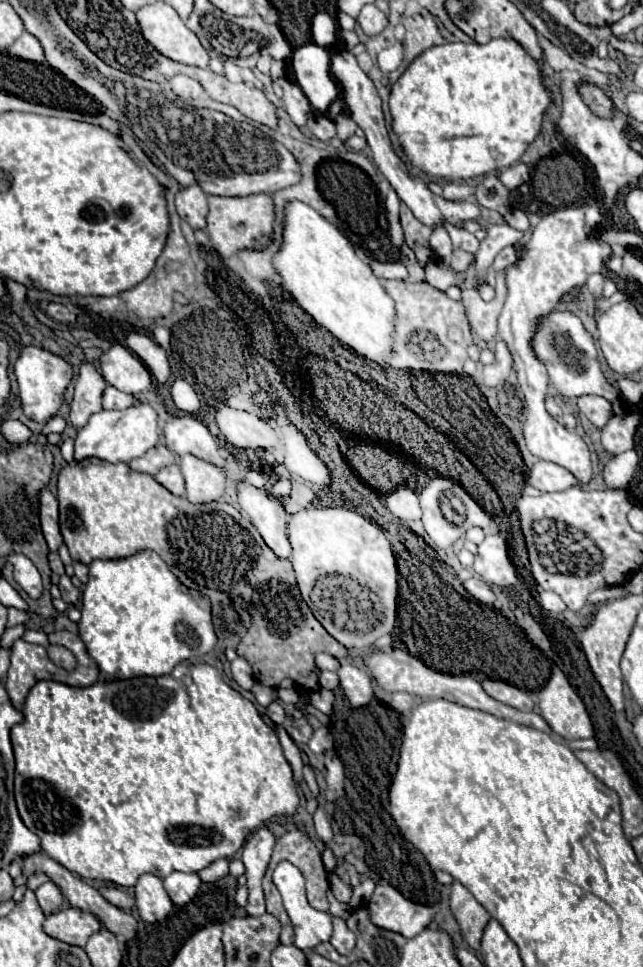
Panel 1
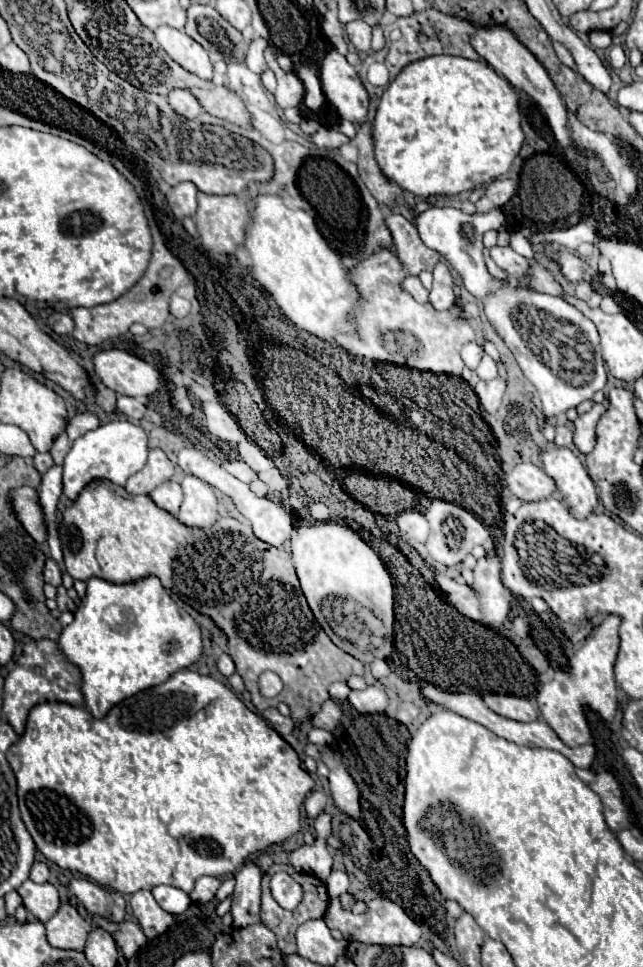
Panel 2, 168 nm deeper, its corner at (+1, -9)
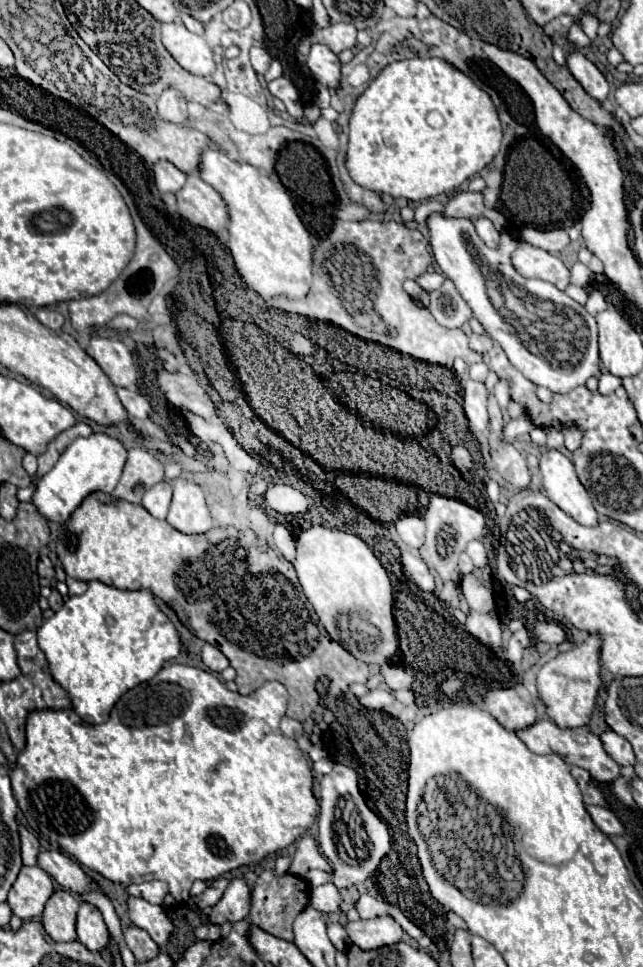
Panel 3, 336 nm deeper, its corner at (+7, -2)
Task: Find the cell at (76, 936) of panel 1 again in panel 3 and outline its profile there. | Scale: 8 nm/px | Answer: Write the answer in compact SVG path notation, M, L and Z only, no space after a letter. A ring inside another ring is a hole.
M57 889L49 901L45 903L45 911L41 915L45 931L55 941L75 941L75 915L77 915L79 901L71 891Z

